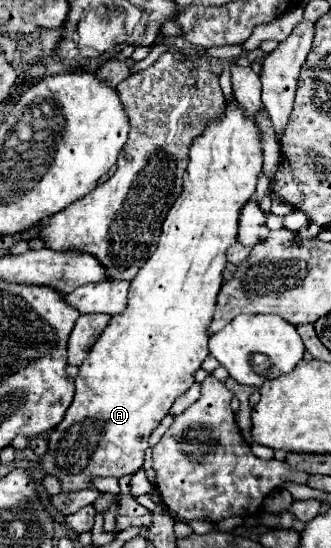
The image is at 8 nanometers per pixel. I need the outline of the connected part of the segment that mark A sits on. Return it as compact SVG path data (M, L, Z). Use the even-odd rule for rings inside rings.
M236 100L232 104L226 104L226 114L222 120L210 124L204 134L200 134L192 148L190 148L190 164L186 168L184 174L184 190L182 196L176 200L176 204L170 208L168 218L162 226L162 234L160 234L160 244L156 248L156 252L152 254L152 258L140 268L140 272L136 274L136 278L130 282L130 290L128 290L128 304L126 310L120 312L118 316L112 316L110 324L104 328L104 332L100 334L100 338L96 340L96 344L92 346L92 350L88 352L88 356L84 358L80 372L76 376L76 396L74 402L70 404L64 420L46 436L48 440L48 452L40 458L40 468L48 474L60 480L62 492L78 492L84 488L94 488L92 480L96 476L114 476L114 478L122 478L126 474L132 474L136 470L142 468L144 464L144 452L148 448L148 438L154 432L154 428L160 424L160 420L168 414L170 406L174 404L174 400L178 396L182 396L192 384L194 384L194 372L200 368L200 364L204 362L204 358L210 354L208 352L208 332L206 326L212 320L212 312L216 308L216 296L222 284L222 270L226 268L226 250L230 248L230 244L238 242L236 240L236 218L240 216L240 208L254 196L256 190L256 182L258 182L258 174L262 170L262 148L260 148L260 138L258 138L258 128L254 124L254 116L246 118L240 110L240 106L236 104Z

